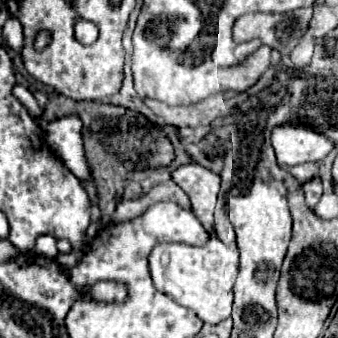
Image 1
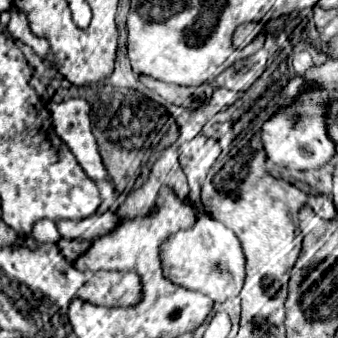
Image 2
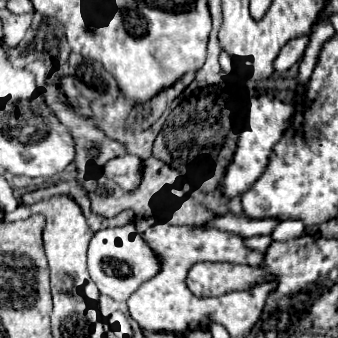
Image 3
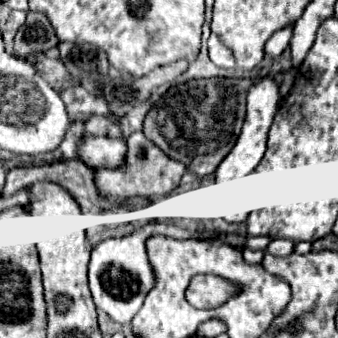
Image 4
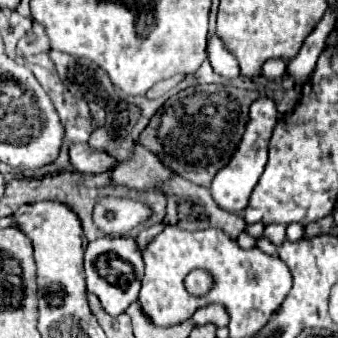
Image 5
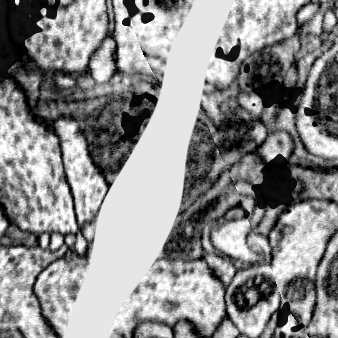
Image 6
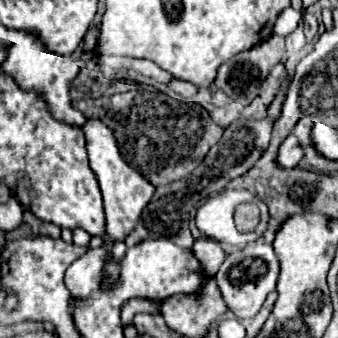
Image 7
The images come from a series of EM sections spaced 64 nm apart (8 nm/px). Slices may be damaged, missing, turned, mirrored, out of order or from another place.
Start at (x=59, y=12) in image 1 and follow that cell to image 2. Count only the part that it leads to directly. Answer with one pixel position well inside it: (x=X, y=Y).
(x=90, y=55)

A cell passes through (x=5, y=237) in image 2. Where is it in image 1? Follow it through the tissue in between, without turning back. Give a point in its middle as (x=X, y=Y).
(x=1, y=252)

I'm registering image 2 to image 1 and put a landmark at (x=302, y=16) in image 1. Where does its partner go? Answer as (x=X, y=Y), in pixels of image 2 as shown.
(x=302, y=19)

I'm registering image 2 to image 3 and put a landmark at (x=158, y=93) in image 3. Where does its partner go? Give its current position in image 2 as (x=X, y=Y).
(x=180, y=85)

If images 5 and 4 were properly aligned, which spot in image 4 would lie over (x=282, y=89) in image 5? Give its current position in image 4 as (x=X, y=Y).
(x=279, y=72)

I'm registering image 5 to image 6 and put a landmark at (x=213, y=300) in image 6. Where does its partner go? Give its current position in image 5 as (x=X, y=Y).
(x=154, y=275)

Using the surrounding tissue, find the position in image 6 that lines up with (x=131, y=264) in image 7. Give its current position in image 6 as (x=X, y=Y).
(x=146, y=284)

